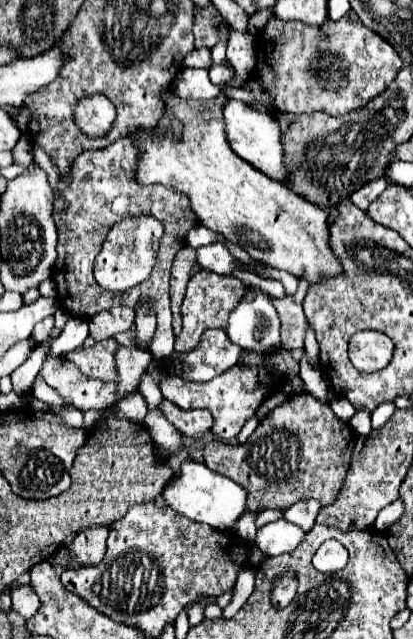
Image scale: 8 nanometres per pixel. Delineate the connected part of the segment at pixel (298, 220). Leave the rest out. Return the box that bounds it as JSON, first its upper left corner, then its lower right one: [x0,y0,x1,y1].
[130,87,340,283]

